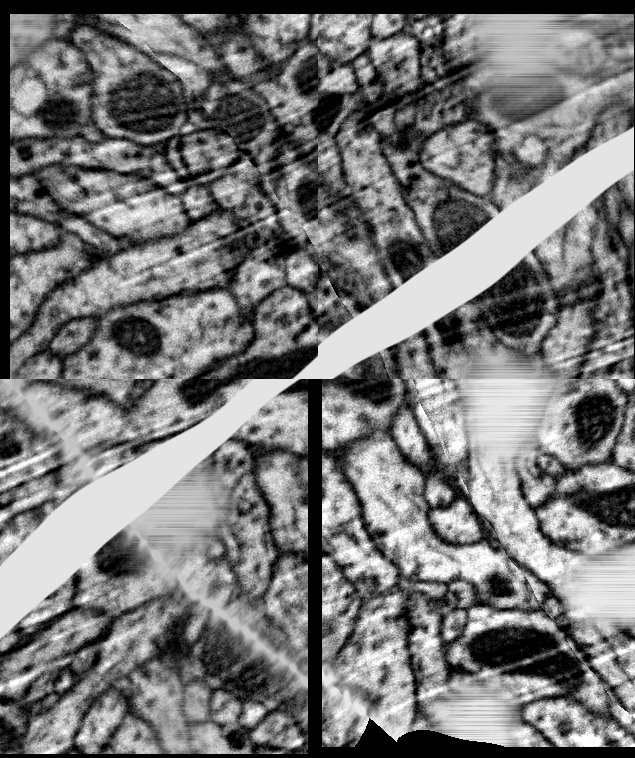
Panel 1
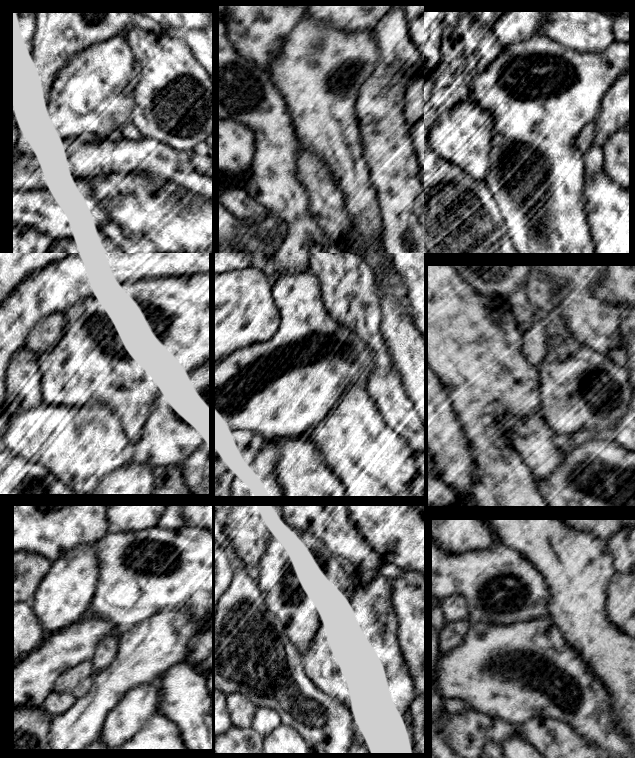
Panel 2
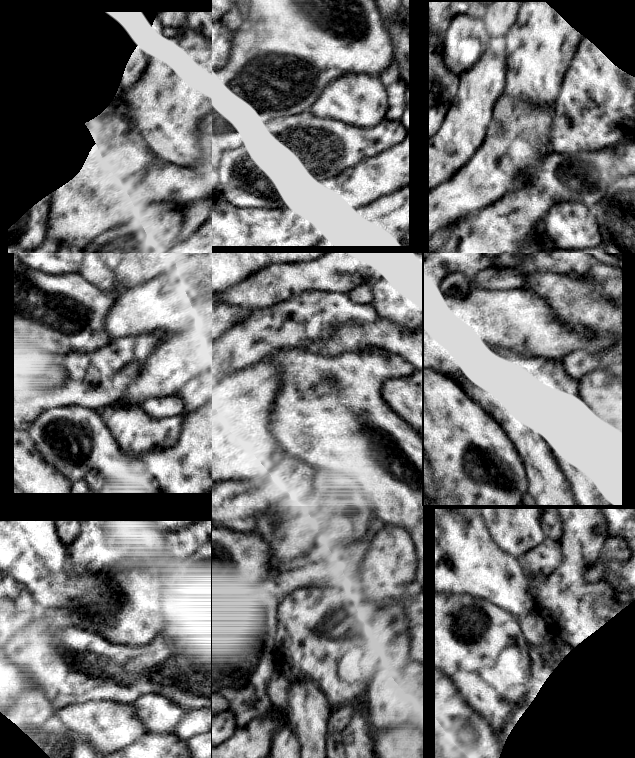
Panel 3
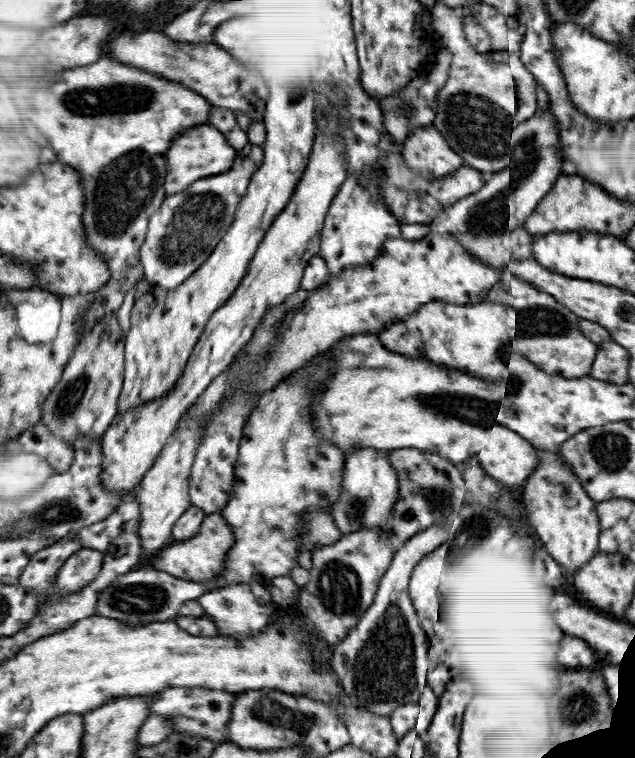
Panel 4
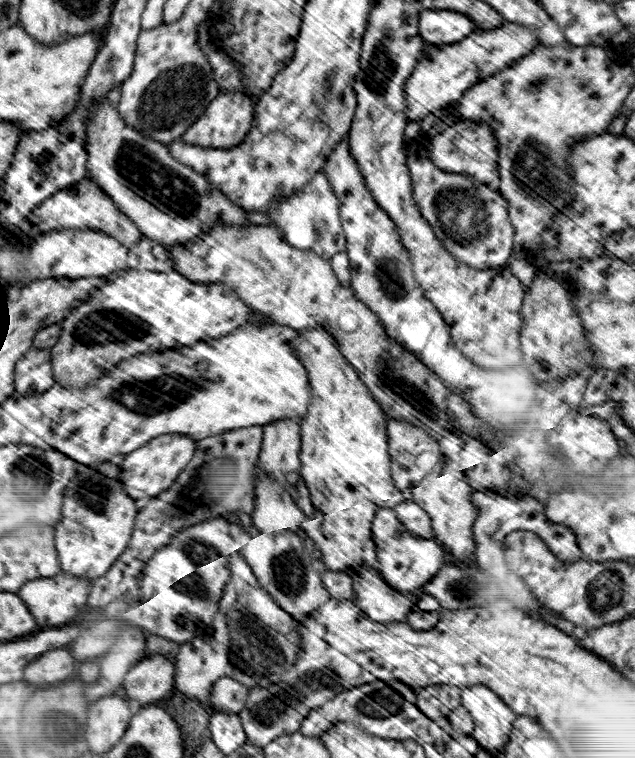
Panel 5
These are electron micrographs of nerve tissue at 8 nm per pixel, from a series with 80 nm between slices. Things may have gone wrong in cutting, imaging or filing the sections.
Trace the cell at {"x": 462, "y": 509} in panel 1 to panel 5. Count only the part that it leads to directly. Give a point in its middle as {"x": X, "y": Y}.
{"x": 405, "y": 561}

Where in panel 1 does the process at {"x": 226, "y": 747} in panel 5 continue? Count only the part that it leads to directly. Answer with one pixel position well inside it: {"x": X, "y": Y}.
{"x": 197, "y": 704}

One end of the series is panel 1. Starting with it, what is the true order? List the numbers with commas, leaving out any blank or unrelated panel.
1, 2, 3, 4, 5

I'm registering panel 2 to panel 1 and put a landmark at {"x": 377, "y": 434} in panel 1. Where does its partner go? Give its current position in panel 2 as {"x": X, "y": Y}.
{"x": 357, "y": 406}

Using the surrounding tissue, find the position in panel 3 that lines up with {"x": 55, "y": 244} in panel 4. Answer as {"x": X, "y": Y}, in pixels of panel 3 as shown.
{"x": 184, "y": 111}

